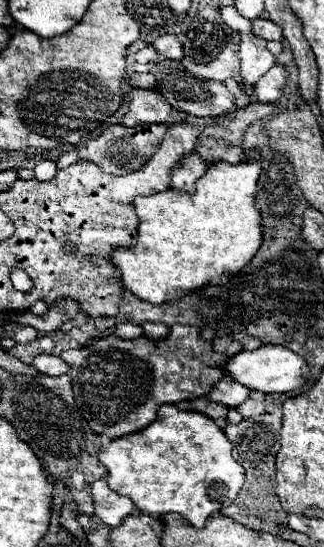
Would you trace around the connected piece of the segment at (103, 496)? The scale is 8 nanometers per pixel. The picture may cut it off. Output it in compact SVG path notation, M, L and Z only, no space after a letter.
M99 479L91 487L93 501L95 501L95 515L107 523L109 527L119 527L127 515L133 513L135 505L129 497L123 497L109 489L105 479Z

